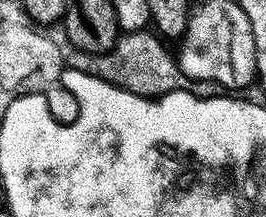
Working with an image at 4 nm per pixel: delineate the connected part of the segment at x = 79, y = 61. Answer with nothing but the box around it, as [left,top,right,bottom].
[72,30,226,98]

